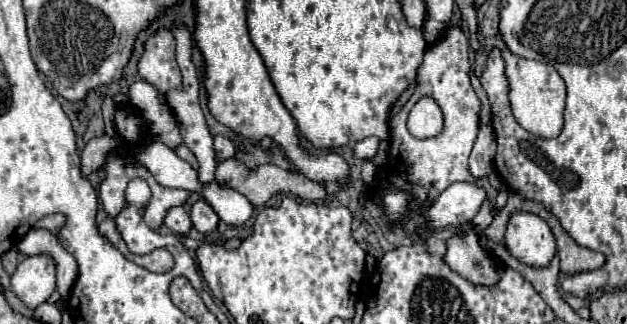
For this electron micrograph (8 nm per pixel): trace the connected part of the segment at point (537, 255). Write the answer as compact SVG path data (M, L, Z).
M519 211L510 218L504 245L508 251L526 265L546 267L556 253L556 239L544 219L534 213Z

